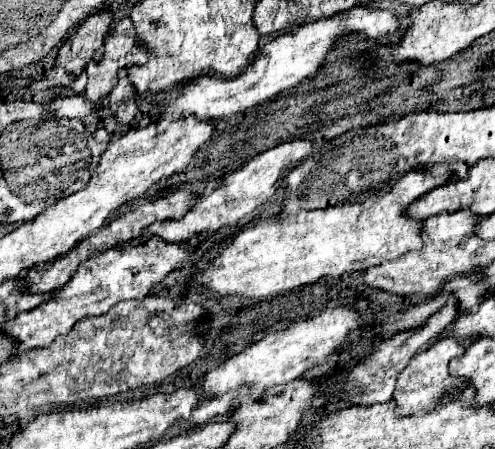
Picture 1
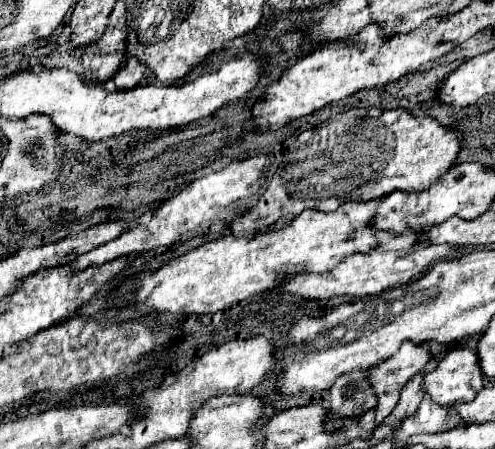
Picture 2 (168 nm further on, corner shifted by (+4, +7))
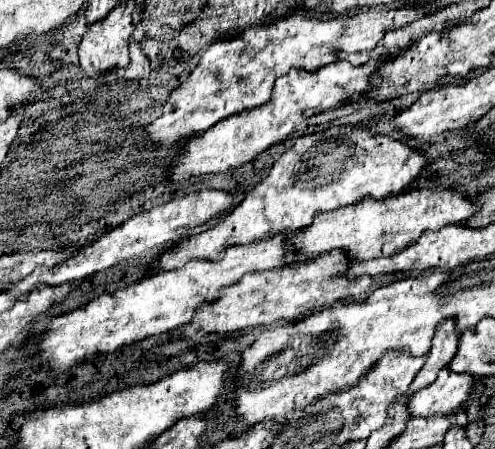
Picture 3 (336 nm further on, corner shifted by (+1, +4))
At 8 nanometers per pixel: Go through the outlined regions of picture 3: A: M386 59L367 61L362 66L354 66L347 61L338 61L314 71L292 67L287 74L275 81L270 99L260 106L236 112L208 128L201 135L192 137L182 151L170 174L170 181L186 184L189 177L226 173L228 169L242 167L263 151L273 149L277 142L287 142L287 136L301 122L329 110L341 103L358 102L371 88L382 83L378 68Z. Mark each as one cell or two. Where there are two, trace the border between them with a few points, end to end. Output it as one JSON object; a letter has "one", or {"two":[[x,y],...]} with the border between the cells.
{"A":"one"}

